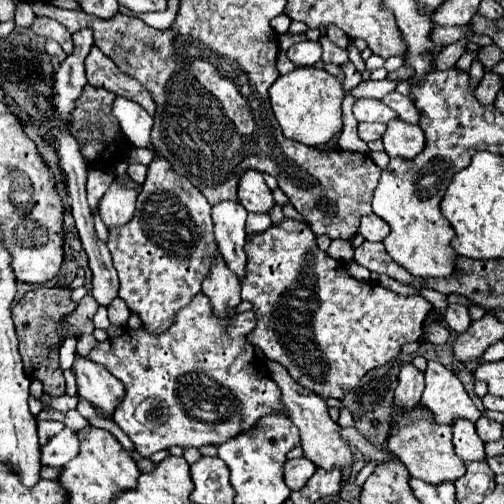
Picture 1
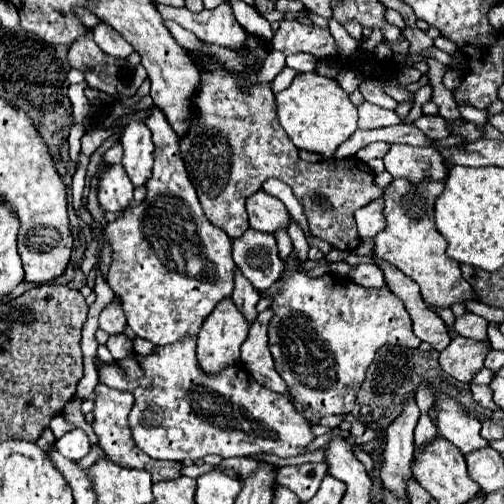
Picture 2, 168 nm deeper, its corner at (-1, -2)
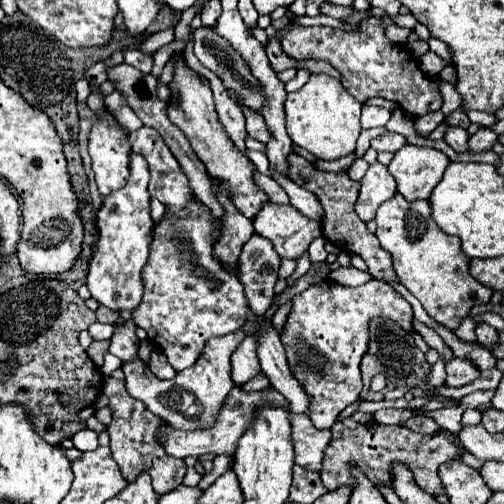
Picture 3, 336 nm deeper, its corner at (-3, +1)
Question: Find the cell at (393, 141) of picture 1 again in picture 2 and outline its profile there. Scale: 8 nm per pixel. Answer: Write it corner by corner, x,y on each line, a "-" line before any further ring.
451,139
421,149
409,145
393,145
389,153
383,157
385,169
395,179
403,177
411,185
419,185
423,181
441,181
447,177
447,167
441,159
439,147
447,147
447,145
451,145

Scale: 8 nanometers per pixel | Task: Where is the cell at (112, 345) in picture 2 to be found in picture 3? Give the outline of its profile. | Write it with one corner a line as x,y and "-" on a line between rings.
239,330
227,336
217,336
207,340
199,360
195,360
191,368
185,368
183,372
179,372
173,380
159,380
157,376
151,374
151,370
143,364
143,360
135,356
131,362
123,362
121,366
125,372
127,392
131,392
133,398
145,402
153,414
163,416
163,420
167,420
177,430
207,428
213,424
215,414
219,412
227,392
233,388
231,354
245,340
245,336
247,334

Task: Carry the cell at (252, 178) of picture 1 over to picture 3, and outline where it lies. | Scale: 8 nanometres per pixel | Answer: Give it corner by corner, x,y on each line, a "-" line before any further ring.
267,202
253,220
255,232
273,242
281,258
299,258
309,242
321,236
321,226
317,220
303,216
291,204

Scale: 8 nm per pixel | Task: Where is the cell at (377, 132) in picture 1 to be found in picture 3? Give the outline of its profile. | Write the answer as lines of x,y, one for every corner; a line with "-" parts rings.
471,124
467,131
469,138
469,152
471,154
481,154
493,150
493,146
499,142
499,134
493,128
479,128
479,124

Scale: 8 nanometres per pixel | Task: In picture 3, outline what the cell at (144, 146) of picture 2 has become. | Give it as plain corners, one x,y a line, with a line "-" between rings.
131,152
131,176
125,188
111,192
103,200
101,210
97,212
97,226
99,226
99,246
97,254
89,264
87,274
87,288
91,296
105,304
111,310
135,310
141,302
143,284
141,284
141,270
149,256
149,242
151,242
151,216
149,216
149,164
143,154

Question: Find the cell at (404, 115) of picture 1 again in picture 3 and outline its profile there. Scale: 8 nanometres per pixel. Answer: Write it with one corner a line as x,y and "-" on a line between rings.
447,126
443,138
455,152
467,152
467,140
469,140
467,130
457,128
457,126

